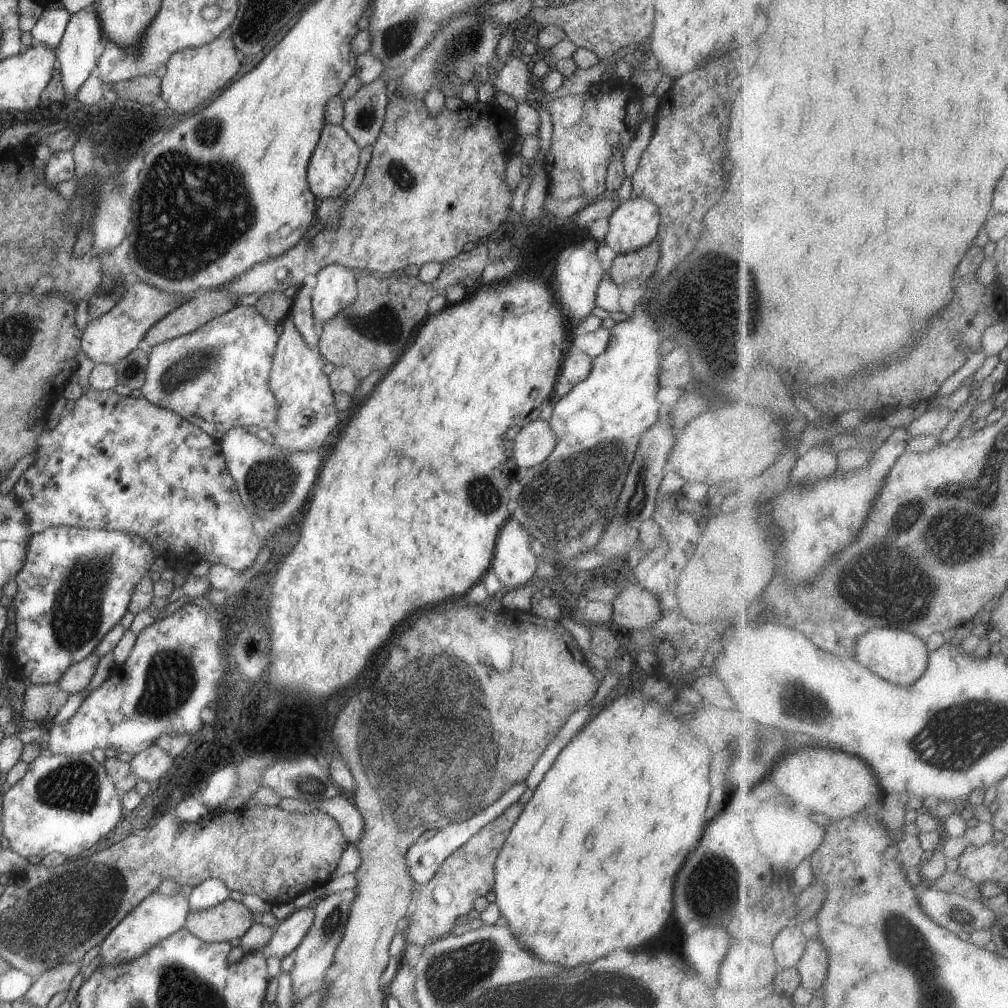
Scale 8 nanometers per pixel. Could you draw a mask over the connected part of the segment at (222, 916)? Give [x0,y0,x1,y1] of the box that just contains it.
[185,898,254,943]

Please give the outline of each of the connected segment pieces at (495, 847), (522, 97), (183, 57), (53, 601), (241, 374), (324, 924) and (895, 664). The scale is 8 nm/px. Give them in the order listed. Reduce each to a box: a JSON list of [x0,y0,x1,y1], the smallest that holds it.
[[403,803,524,947],[492,56,537,103],[161,38,240,114],[8,527,160,684],[141,305,279,441],[290,890,356,1002],[858,628,931,686]]

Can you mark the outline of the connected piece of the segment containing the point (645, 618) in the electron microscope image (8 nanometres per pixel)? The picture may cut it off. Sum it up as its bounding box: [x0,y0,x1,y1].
[612,582,662,633]

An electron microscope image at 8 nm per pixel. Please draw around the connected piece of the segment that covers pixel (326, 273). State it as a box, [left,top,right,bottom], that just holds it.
[311,264,360,327]

